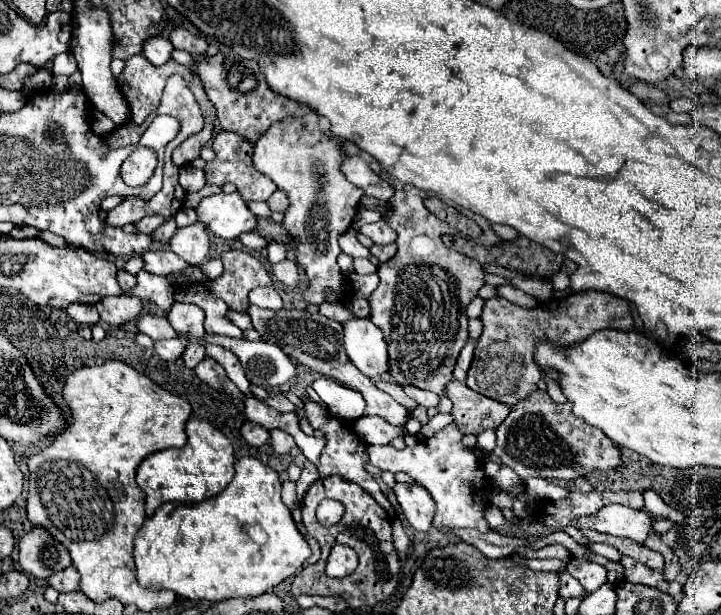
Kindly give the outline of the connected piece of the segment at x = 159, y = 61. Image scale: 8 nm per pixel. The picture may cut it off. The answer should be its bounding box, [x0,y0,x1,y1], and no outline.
[144,36,174,66]

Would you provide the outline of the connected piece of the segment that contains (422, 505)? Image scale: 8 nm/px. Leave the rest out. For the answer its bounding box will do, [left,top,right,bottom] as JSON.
[392,482,436,532]

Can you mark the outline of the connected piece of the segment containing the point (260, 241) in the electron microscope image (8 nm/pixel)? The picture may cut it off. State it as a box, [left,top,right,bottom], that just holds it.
[238,232,268,250]

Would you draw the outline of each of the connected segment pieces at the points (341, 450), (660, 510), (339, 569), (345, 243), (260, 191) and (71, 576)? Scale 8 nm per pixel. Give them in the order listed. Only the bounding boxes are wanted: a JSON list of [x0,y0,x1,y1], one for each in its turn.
[[304,402,394,514],[644,490,686,523],[325,544,358,577],[340,228,378,266],[204,130,276,202],[48,566,80,592]]

